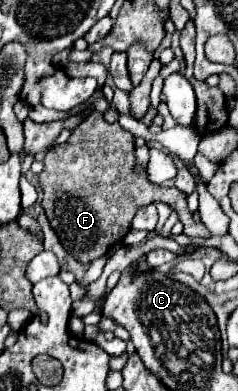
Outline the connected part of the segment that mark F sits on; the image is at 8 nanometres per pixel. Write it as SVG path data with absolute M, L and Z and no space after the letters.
M93 110L71 132L65 144L53 146L43 158L45 168L39 174L39 184L43 188L43 210L63 248L81 264L89 264L121 244L125 234L131 230L131 220L137 210L157 200L163 200L177 212L179 220L185 224L187 236L211 236L203 224L191 220L187 194L177 188L151 184L145 180L145 170L135 170L133 150L133 134L123 130L117 122L105 122L103 114Z

